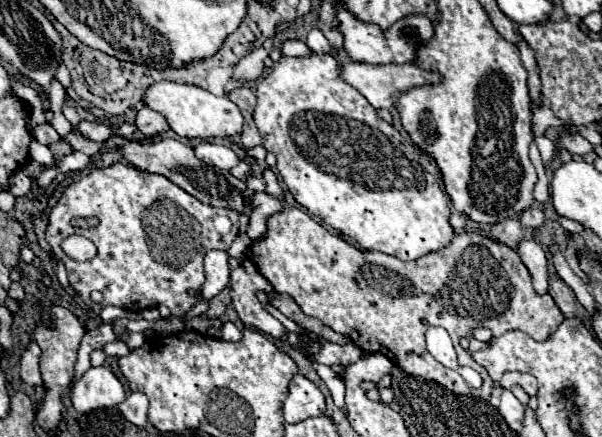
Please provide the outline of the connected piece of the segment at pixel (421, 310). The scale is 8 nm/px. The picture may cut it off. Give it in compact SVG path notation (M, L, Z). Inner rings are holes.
M271 169L263 171L263 181L267 193L277 197L283 209L267 219L267 233L249 245L247 257L259 273L277 293L293 297L305 315L317 317L323 325L347 335L361 351L383 353L387 357L389 349L395 355L395 363L409 375L433 379L457 395L489 399L493 381L459 345L459 339L467 337L473 327L489 327L493 335L519 329L535 341L545 341L565 319L563 313L559 315L559 307L551 295L539 295L533 289L531 275L519 255L491 237L463 231L443 249L405 263L381 251L361 251L331 235L305 211L291 207ZM431 325L443 327L451 335L459 365L473 367L483 377L481 389L465 387L465 379L457 371L443 367L429 355L425 349L425 331Z

